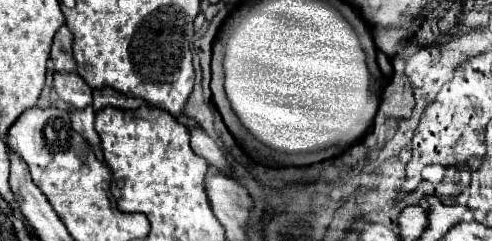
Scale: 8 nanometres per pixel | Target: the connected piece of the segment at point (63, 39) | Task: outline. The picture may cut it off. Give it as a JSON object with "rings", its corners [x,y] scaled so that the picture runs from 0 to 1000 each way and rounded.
{"rings":[[[124,108],[112,141],[108,191],[104,191],[104,249],[112,266],[112,290],[132,290],[132,299],[152,299],[152,249],[148,249],[148,207],[144,207],[148,149],[136,124],[136,108]]]}

